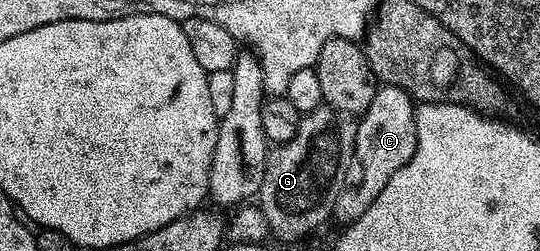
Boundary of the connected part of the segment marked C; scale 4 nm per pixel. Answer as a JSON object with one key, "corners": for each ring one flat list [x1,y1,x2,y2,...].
{"corners":[[382,85,376,91,368,111,357,118,356,143,354,144,354,160,356,171,346,174,340,187,340,195,336,195,336,203,332,214,339,226,345,227,351,221,360,219,368,207,372,207,376,195,384,191,384,186,404,163,408,163,416,147,416,105,412,98,398,86]]}

